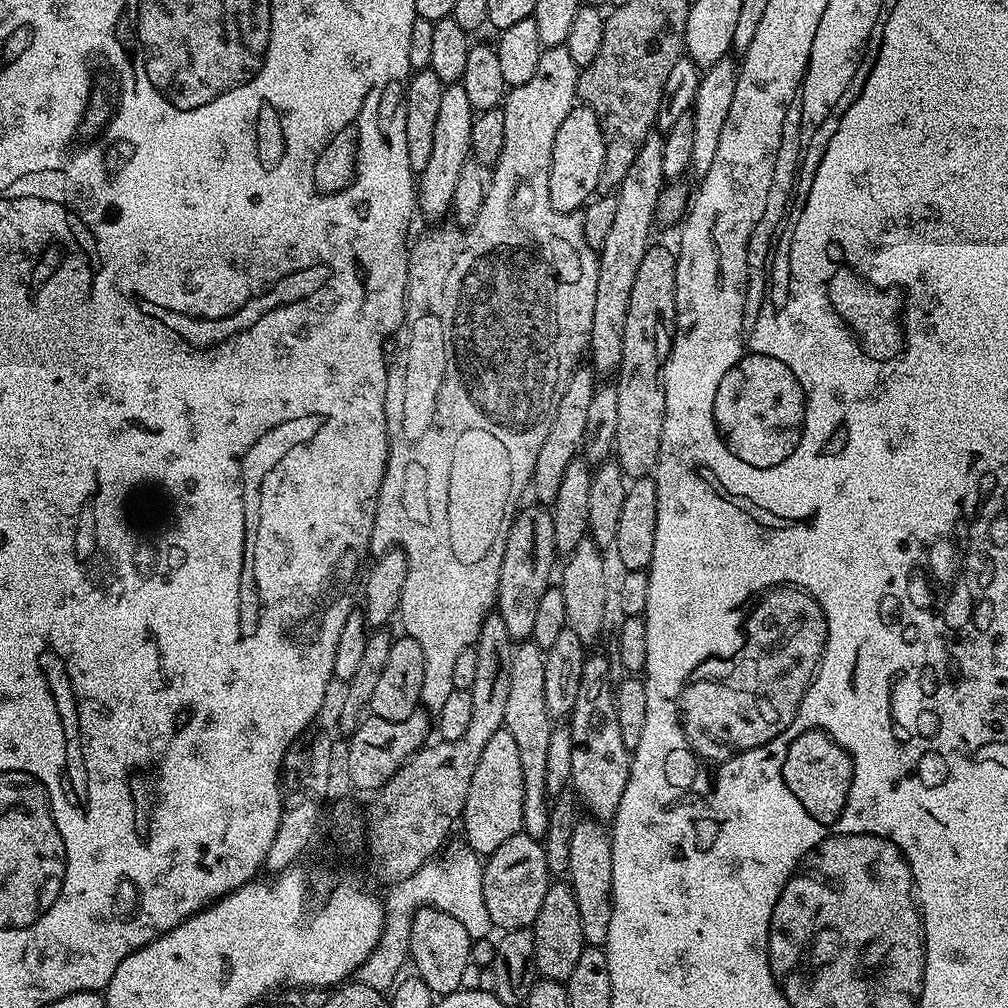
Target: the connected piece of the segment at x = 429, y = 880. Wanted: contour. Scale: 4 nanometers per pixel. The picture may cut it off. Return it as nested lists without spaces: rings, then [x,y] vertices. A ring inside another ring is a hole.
[[[464,852],[448,856],[441,862],[428,861],[410,878],[395,881],[388,886],[389,890],[382,902],[385,907],[384,930],[380,935],[380,941],[376,943],[375,950],[358,969],[359,983],[376,988],[383,993],[387,993],[395,985],[399,977],[398,972],[409,959],[409,936],[413,914],[422,905],[450,914],[465,926],[466,932],[473,940],[491,935],[493,927],[490,914],[487,913],[485,895],[482,894],[483,865],[475,855]]]

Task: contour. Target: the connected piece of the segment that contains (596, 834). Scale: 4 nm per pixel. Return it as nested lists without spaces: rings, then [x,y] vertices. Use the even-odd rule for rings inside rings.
[[[590,818],[577,819],[574,838],[570,838],[570,866],[566,880],[574,890],[574,902],[578,902],[585,945],[607,945],[612,913],[612,838],[603,823]]]

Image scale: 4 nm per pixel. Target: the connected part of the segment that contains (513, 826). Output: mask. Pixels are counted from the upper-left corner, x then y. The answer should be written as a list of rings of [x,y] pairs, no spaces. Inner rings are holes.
[[[502,727],[491,736],[490,742],[486,742],[482,758],[478,758],[478,767],[474,769],[474,778],[470,778],[470,794],[466,794],[462,817],[464,836],[469,844],[467,847],[481,857],[491,856],[498,846],[502,846],[502,842],[506,842],[506,838],[521,831],[523,801],[524,783],[518,745],[508,729]]]

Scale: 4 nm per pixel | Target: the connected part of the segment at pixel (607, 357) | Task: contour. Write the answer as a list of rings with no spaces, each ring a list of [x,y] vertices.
[[[653,130],[646,138],[634,166],[626,174],[615,193],[618,210],[606,242],[598,249],[600,269],[598,270],[598,294],[594,294],[594,322],[590,322],[587,351],[592,352],[590,367],[593,373],[615,373],[622,358],[622,330],[626,330],[626,310],[630,307],[630,290],[634,287],[634,277],[638,275],[638,265],[642,254],[650,246],[648,235],[652,232],[652,220],[660,191],[666,186],[662,174],[662,150],[664,137]]]

